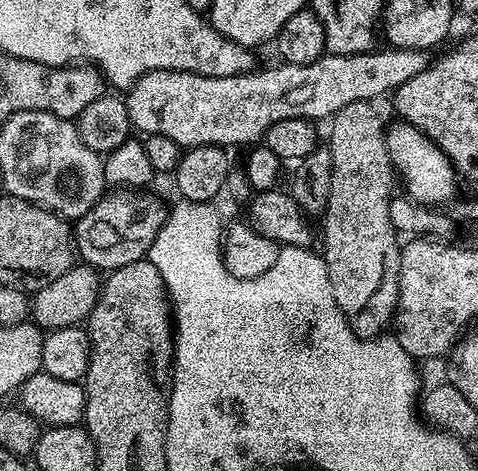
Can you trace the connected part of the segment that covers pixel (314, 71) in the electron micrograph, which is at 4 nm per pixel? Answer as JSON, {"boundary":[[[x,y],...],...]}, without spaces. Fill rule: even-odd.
{"boundary":[[[387,46],[386,51],[368,49],[363,55],[332,55],[324,53],[316,61],[296,65],[283,62],[282,67],[268,67],[264,71],[255,69],[246,75],[232,77],[204,77],[187,71],[149,71],[125,92],[124,100],[128,117],[135,132],[142,131],[143,136],[159,135],[172,137],[183,149],[191,147],[242,147],[245,143],[254,145],[265,136],[276,121],[289,119],[329,120],[344,105],[356,101],[378,101],[381,95],[389,96],[398,90],[404,81],[424,73],[432,61],[430,51],[408,49],[407,47]]]}

